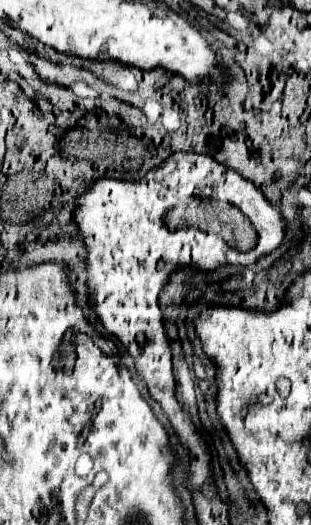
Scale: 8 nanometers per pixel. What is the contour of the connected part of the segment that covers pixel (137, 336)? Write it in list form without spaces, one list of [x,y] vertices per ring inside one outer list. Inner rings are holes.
[[[176,152],[176,154],[172,154],[172,156],[166,158],[160,166],[152,168],[152,170],[150,170],[142,180],[138,180],[138,182],[124,182],[124,180],[112,180],[112,178],[104,178],[104,180],[94,182],[94,184],[90,186],[90,190],[88,190],[84,196],[80,196],[78,208],[76,208],[74,216],[76,216],[78,228],[80,228],[82,234],[84,234],[84,242],[86,242],[86,246],[88,246],[86,264],[88,264],[88,268],[90,268],[90,286],[92,286],[92,294],[94,294],[94,298],[96,298],[96,312],[100,314],[100,320],[102,320],[104,328],[106,328],[108,332],[116,334],[118,340],[128,348],[130,356],[136,360],[136,372],[144,378],[144,382],[146,382],[146,386],[148,386],[148,392],[150,392],[152,398],[164,408],[164,412],[166,412],[168,418],[170,418],[170,424],[172,424],[174,432],[176,432],[176,434],[180,436],[180,440],[182,440],[182,438],[184,438],[184,432],[188,432],[188,428],[194,428],[194,422],[192,422],[190,414],[184,412],[182,406],[178,404],[178,400],[176,400],[176,380],[174,380],[174,374],[172,374],[172,348],[170,348],[170,342],[168,342],[168,336],[166,336],[166,330],[164,330],[164,314],[162,314],[162,310],[160,310],[160,306],[158,306],[160,290],[162,290],[162,286],[170,280],[170,276],[172,276],[176,270],[180,270],[180,268],[192,268],[192,270],[200,270],[200,272],[214,272],[216,268],[228,266],[228,264],[232,264],[232,266],[248,266],[248,264],[254,264],[258,258],[270,254],[272,250],[276,250],[276,248],[286,240],[286,222],[284,222],[284,216],[282,216],[280,210],[276,210],[276,208],[266,200],[266,196],[264,196],[250,180],[242,178],[236,170],[232,170],[232,168],[228,168],[228,166],[224,166],[224,164],[218,164],[214,158],[210,158],[210,156],[206,156],[206,154],[188,154],[188,152]],[[172,206],[192,206],[192,212],[186,214],[186,216],[192,216],[190,220],[186,220],[186,226],[182,226],[182,228],[170,228],[170,226],[168,226],[166,214],[168,214],[168,210],[170,210]],[[242,218],[248,218],[248,220],[252,222],[252,228],[258,232],[258,242],[256,242],[256,246],[254,246],[250,252],[246,252],[246,246],[244,246]]]

